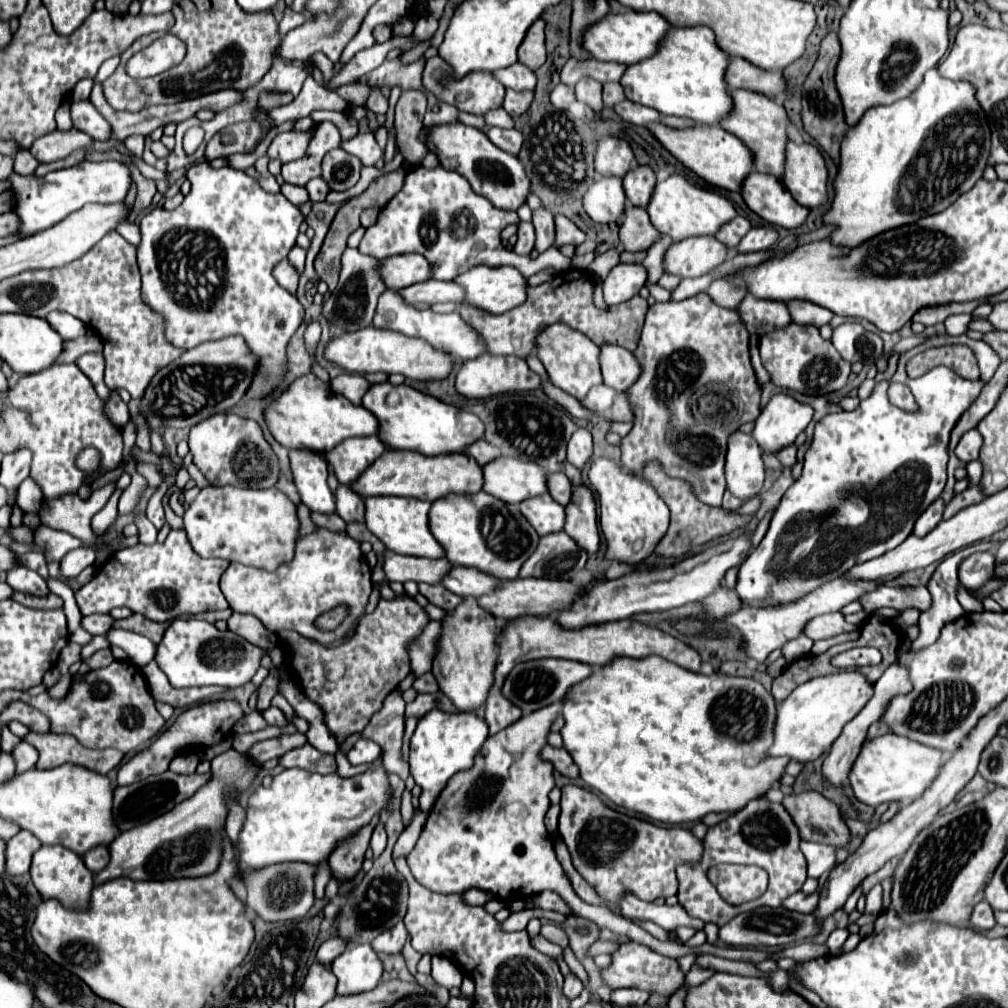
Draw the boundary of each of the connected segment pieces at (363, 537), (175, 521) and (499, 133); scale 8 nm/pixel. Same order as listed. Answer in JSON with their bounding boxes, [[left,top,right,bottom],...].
[[346,521,374,543],[162,485,183,529],[488,127,524,155]]

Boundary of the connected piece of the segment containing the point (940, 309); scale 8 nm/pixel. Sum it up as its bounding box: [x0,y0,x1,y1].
[912,301,980,327]

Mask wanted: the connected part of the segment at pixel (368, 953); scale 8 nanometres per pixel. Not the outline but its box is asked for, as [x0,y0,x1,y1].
[332,943,384,995]

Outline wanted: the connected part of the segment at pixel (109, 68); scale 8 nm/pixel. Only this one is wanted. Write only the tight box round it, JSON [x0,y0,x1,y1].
[94,55,120,82]

